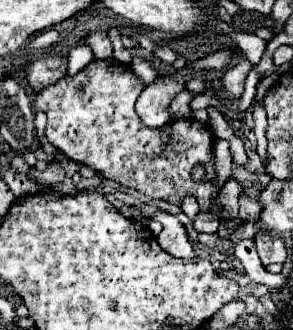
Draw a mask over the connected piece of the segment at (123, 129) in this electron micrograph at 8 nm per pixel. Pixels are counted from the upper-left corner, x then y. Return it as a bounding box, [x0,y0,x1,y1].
[35,59,233,219]

